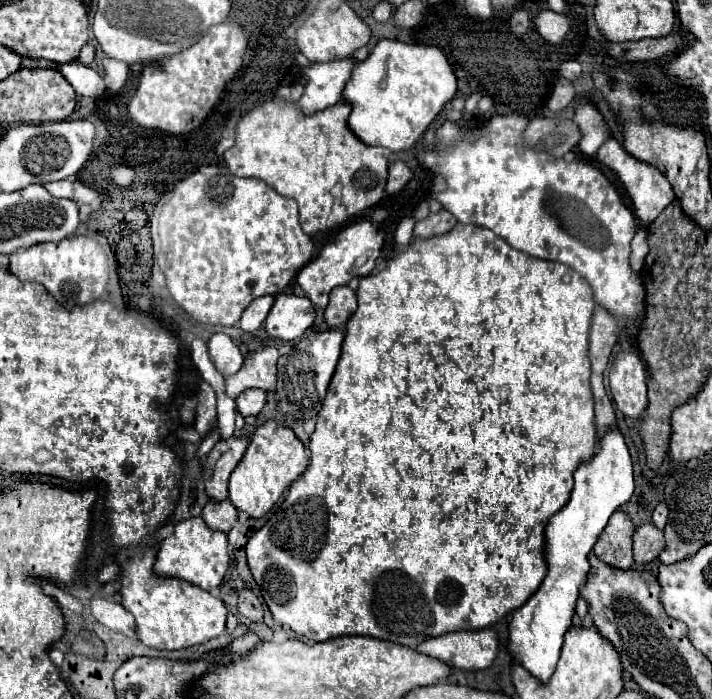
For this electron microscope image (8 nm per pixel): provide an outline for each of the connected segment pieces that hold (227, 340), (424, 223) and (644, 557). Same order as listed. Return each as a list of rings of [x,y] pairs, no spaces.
[[[223,332],[211,334],[211,338],[207,340],[207,348],[209,348],[209,356],[211,356],[215,368],[217,368],[223,376],[235,374],[235,372],[243,366],[241,350],[233,344],[231,336],[227,336],[227,334],[223,334]]]
[[[441,208],[439,212],[431,212],[425,220],[419,220],[419,222],[415,224],[413,236],[427,238],[427,236],[433,236],[433,234],[445,234],[445,232],[449,232],[455,224],[457,224],[455,216],[453,216],[447,208]]]
[[[643,524],[637,528],[633,536],[633,556],[637,566],[647,566],[649,562],[653,562],[663,548],[665,548],[663,530],[655,528],[653,524]]]

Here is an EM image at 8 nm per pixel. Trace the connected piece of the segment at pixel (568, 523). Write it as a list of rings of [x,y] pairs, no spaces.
[[[611,430],[609,436],[599,440],[595,456],[577,468],[575,486],[569,496],[569,502],[549,520],[545,532],[547,540],[545,558],[549,564],[547,576],[539,586],[539,590],[521,608],[513,612],[513,620],[509,624],[509,650],[513,660],[523,664],[541,682],[549,680],[549,676],[557,666],[563,634],[571,626],[575,602],[581,586],[585,584],[589,568],[587,554],[593,550],[611,514],[621,504],[629,502],[633,488],[635,486],[633,486],[631,454],[623,442],[621,432]]]

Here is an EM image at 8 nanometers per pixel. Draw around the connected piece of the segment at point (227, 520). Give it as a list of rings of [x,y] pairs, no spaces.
[[[209,500],[207,506],[203,508],[201,518],[205,520],[205,524],[211,530],[219,530],[219,532],[229,534],[237,522],[237,508],[229,500],[223,500],[223,502]]]

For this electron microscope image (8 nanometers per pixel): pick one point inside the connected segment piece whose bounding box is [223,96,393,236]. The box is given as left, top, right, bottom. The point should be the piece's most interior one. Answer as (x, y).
(333, 175)

